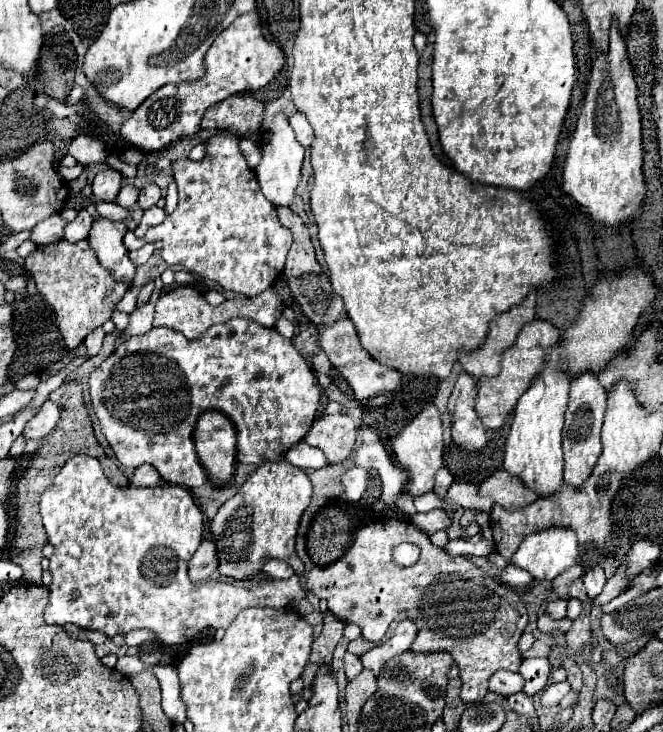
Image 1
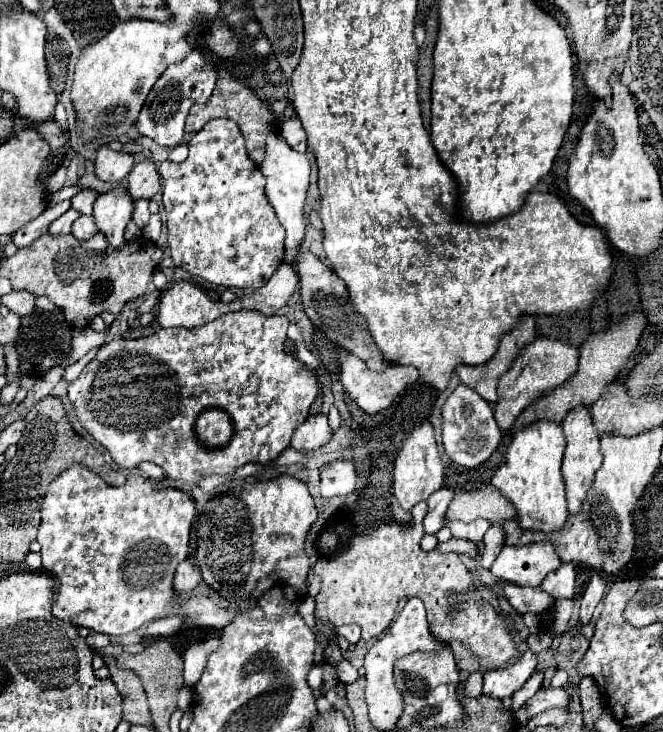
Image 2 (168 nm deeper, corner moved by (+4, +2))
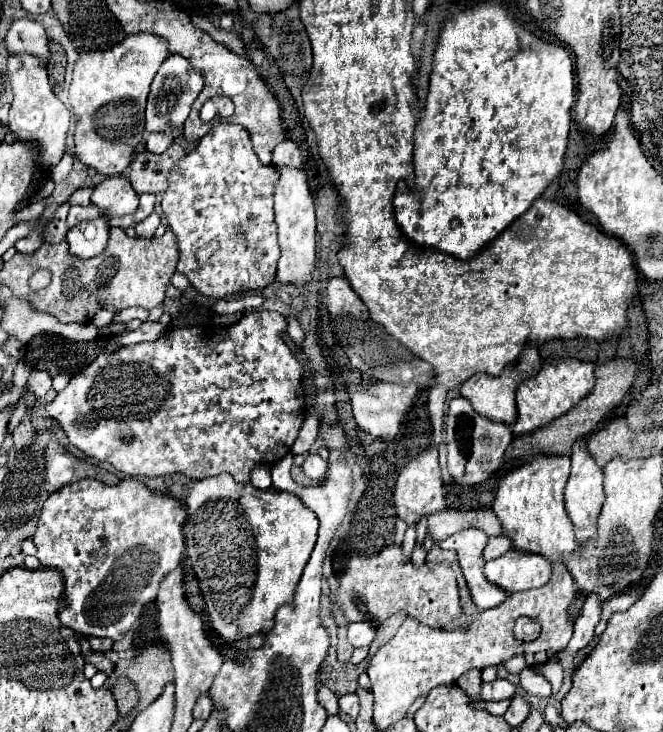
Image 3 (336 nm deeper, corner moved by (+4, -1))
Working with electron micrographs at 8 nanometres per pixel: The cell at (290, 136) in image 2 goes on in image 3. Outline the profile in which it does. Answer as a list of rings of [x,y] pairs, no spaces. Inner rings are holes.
[[[285,139],[273,149],[273,165],[275,167],[301,167],[301,151],[295,141]]]

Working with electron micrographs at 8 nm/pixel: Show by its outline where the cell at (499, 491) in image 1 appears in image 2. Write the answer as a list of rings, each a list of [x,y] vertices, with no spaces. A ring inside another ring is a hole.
[[[487,484],[485,488],[471,490],[471,492],[457,490],[447,508],[445,518],[463,520],[463,522],[485,518],[491,524],[501,524],[505,520],[515,518],[515,508],[491,484]]]

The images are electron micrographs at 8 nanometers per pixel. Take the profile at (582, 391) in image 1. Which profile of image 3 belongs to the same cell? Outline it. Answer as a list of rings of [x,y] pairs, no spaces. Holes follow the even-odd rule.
[[[577,439],[577,443],[573,443],[573,451],[571,451],[571,475],[565,487],[565,509],[575,525],[575,537],[577,543],[583,543],[591,537],[595,537],[597,533],[597,517],[599,517],[599,509],[603,505],[603,471],[597,467],[595,459],[589,457],[589,449],[587,449],[587,441],[585,439]]]

